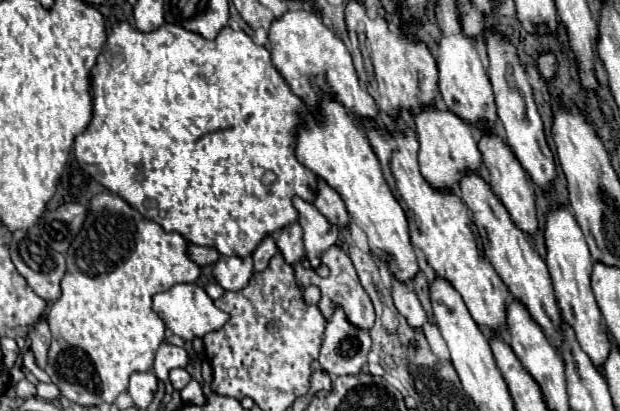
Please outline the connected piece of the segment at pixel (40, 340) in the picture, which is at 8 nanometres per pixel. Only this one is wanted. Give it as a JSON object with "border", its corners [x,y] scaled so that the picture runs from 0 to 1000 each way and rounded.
{"border":[[[66,774],[63,783],[53,788],[50,808],[47,808],[47,827],[50,827],[50,852],[56,861],[60,891],[73,895],[76,881],[76,852],[79,852],[79,832],[82,832],[82,813],[79,813],[79,788],[73,774]]]}

